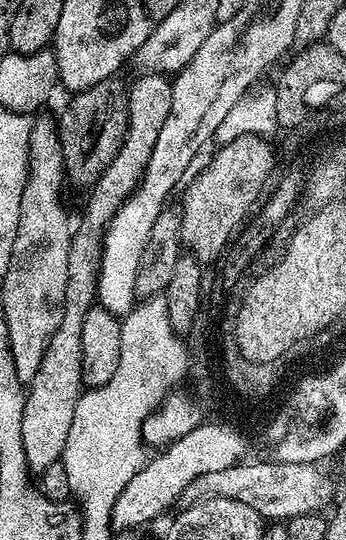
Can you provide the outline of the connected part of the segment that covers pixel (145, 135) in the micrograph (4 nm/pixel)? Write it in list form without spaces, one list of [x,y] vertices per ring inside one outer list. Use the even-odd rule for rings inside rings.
[[[140,74],[140,77],[130,84],[127,94],[126,138],[110,166],[97,178],[95,184],[91,185],[87,193],[88,206],[84,210],[84,217],[81,218],[80,225],[75,225],[72,233],[62,322],[58,322],[58,330],[54,330],[54,338],[50,338],[50,346],[42,356],[38,374],[34,374],[26,388],[20,433],[24,462],[27,471],[32,474],[44,472],[46,466],[61,460],[66,450],[70,426],[74,426],[74,410],[78,410],[80,393],[86,388],[82,370],[82,322],[88,311],[97,303],[96,283],[100,278],[100,249],[104,243],[104,231],[108,229],[112,215],[140,184],[142,174],[146,170],[146,162],[150,162],[150,154],[158,143],[162,125],[165,124],[166,118],[170,118],[172,80],[167,75]]]

